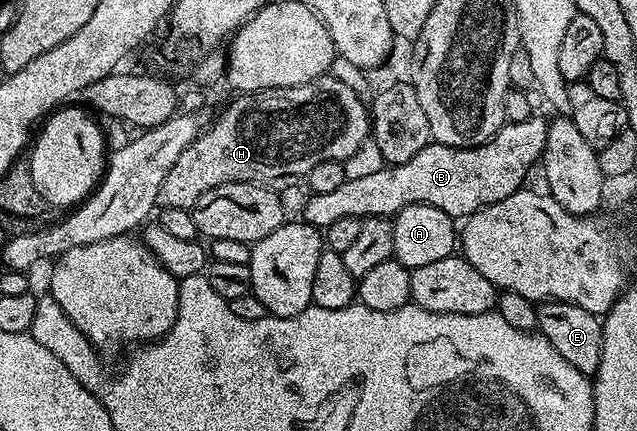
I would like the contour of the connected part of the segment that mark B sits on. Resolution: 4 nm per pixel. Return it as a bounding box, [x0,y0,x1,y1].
[303,114,547,228]

